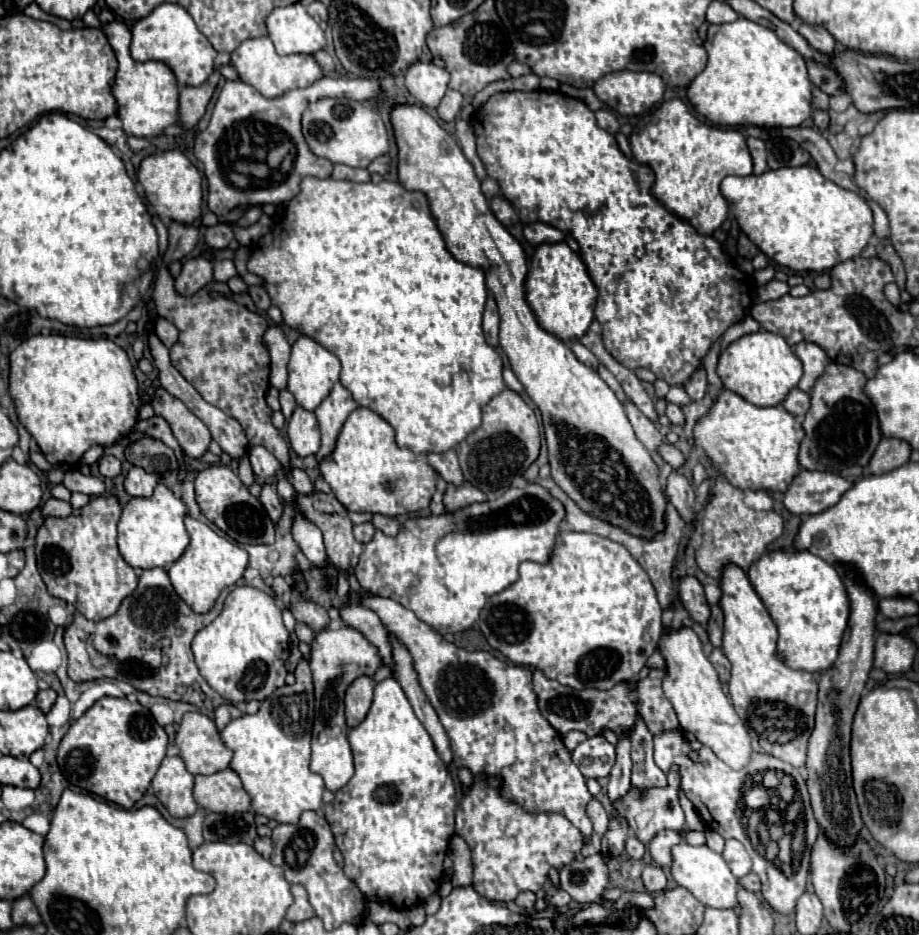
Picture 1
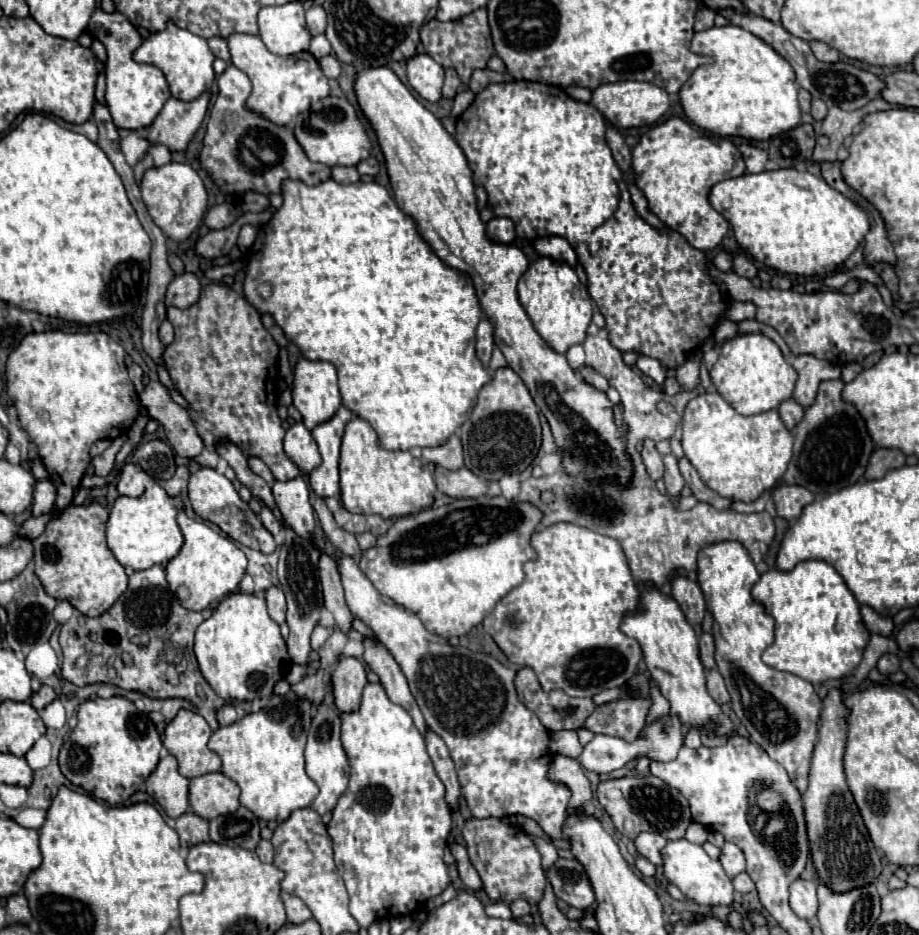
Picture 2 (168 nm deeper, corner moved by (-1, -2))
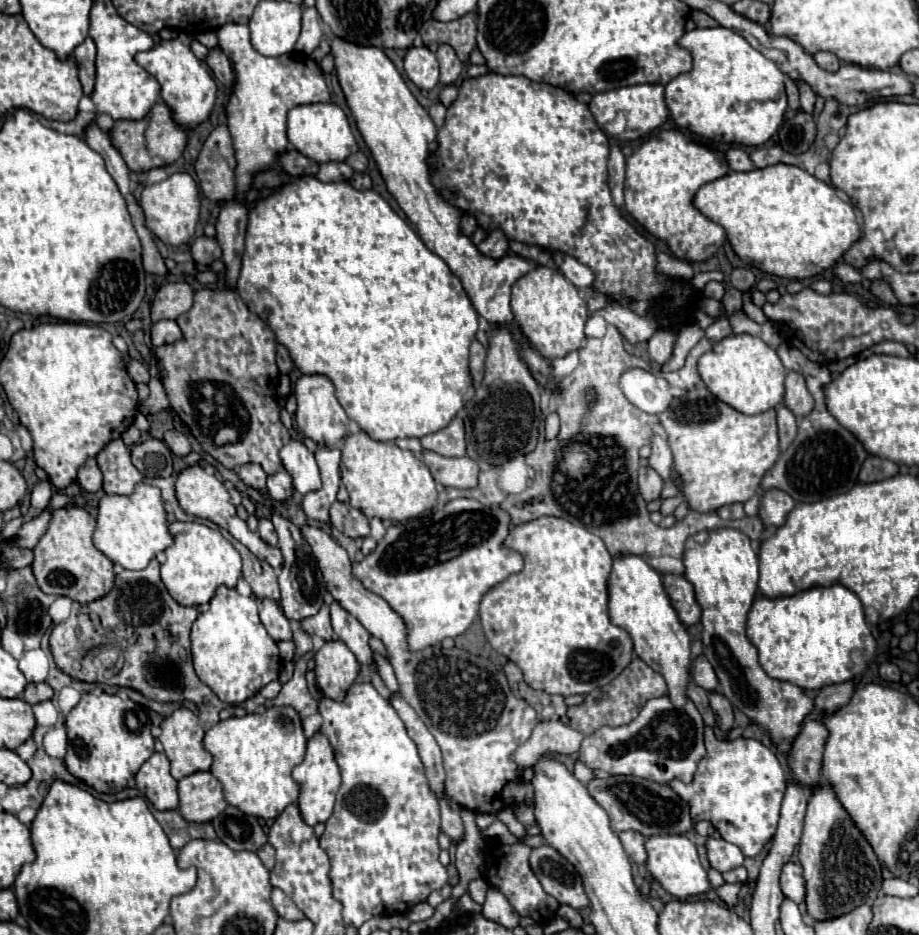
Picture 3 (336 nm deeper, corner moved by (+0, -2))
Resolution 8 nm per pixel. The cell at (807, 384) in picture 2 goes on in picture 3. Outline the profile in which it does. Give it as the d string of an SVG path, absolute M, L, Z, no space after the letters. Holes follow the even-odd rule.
M788 372L786 376L786 390L784 390L784 404L796 416L804 418L814 408L814 400L806 388L806 382L798 372Z

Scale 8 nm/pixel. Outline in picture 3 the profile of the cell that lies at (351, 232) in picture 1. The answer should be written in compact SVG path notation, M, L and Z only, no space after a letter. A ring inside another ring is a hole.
M302 176L286 184L280 192L258 200L248 220L246 250L242 256L242 272L236 290L242 300L246 300L248 308L254 308L254 312L274 330L276 340L290 352L294 366L302 374L322 374L332 380L342 408L370 438L380 442L392 442L396 438L422 438L442 430L464 406L462 396L468 388L472 388L468 374L468 348L478 330L478 314L462 290L460 280L450 272L446 262L430 252L418 234L374 190L354 190L348 182L320 182L314 176Z

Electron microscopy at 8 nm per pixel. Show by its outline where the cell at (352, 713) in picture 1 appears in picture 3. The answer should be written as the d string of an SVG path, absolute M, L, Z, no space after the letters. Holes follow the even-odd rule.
M328 640L316 652L314 662L316 682L320 690L332 700L342 700L360 672L360 666L354 660L350 648L346 648L346 644L342 644L340 640Z

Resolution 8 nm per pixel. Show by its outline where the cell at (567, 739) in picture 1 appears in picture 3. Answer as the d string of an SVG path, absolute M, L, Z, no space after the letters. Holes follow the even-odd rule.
M548 720L540 722L526 744L522 744L514 754L512 762L516 762L518 772L534 766L538 758L560 752L560 754L574 754L578 752L580 744L584 740L584 734L572 730L570 726L562 724L560 720Z

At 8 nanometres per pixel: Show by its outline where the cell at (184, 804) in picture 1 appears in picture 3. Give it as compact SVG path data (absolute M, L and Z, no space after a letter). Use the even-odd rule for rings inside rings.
M154 752L140 766L134 780L156 810L174 810L178 806L178 782L170 776L170 762L164 754Z

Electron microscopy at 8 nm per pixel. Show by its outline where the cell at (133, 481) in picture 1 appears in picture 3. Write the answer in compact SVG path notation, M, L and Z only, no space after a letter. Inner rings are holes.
M122 438L112 440L106 448L96 456L98 468L104 476L102 490L106 494L130 494L134 486L142 482L142 474L130 462L130 448L124 444Z

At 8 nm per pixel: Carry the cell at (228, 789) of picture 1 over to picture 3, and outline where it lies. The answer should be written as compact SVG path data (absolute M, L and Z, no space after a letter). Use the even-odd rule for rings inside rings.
M194 772L178 780L178 810L188 822L210 822L228 806L222 784L210 772Z

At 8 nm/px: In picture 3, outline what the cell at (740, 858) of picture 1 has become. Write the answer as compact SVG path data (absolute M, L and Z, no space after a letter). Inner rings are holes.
M712 836L706 840L706 856L708 856L710 866L718 872L728 872L730 868L742 866L742 862L744 862L744 854L738 846L730 844L722 838L716 840Z

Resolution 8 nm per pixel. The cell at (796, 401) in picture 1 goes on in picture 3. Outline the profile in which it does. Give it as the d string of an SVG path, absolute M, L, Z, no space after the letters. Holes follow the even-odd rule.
M786 406L778 408L778 436L780 436L782 452L794 442L794 436L796 436L796 418Z

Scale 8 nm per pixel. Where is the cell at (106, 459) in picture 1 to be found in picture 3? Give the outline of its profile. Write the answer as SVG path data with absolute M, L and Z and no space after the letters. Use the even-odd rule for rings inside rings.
M88 460L76 474L76 484L82 492L98 492L102 488L102 472L96 460Z

